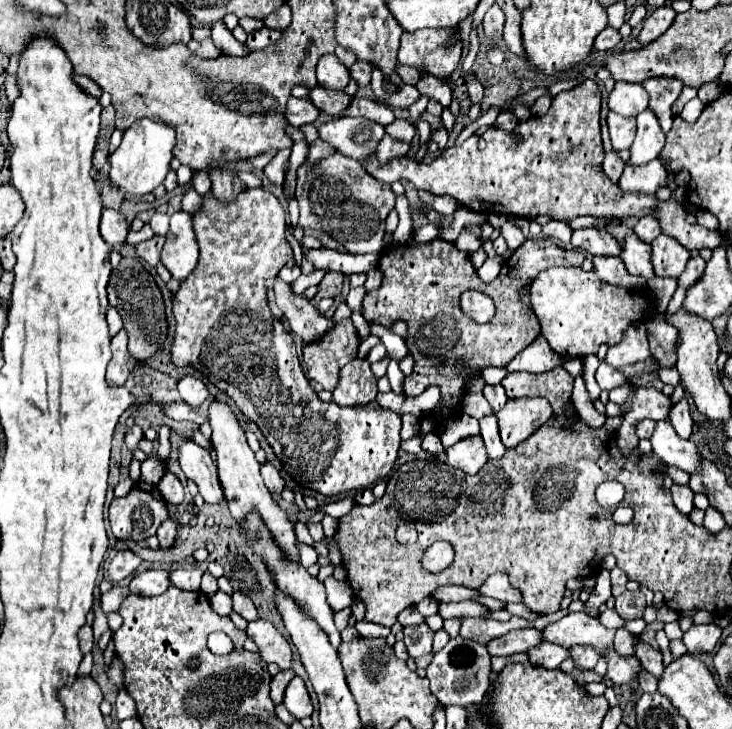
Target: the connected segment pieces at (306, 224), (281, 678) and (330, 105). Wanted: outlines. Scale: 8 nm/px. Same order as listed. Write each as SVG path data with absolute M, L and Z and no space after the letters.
M339 151L329 159L317 163L317 167L301 165L297 171L297 193L299 201L299 223L291 227L295 239L303 235L303 229L319 229L331 235L335 241L345 245L349 253L381 253L385 243L385 219L395 207L395 193L391 185L371 177L359 161L353 161Z
M289 669L289 671L279 671L279 673L273 677L273 681L271 681L271 699L273 699L275 705L281 705L281 703L283 703L285 689L287 689L287 685L289 685L289 681L291 681L293 677L295 677L293 669Z
M315 87L311 89L309 99L323 111L329 115L339 117L353 101L351 95L347 95L345 91L333 91L333 89L323 89L323 87Z

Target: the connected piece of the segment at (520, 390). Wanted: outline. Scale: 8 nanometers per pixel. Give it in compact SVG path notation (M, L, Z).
M559 365L545 373L507 373L501 381L507 397L543 397L551 403L553 409L561 409L573 389L573 377Z

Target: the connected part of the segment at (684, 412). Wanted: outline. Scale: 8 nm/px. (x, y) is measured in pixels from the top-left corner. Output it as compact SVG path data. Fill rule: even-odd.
M683 395L683 399L671 409L669 421L673 423L673 427L677 429L679 437L689 437L693 431L693 419L689 415L689 403L687 402L687 395Z

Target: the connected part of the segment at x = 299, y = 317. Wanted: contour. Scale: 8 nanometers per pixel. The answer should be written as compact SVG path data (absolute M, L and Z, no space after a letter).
M275 279L273 291L275 291L275 299L277 299L279 309L283 311L285 319L289 321L291 331L299 339L303 339L305 345L317 343L323 339L323 335L327 335L331 321L325 319L307 299L303 299L301 295L295 295L291 291L289 283Z

